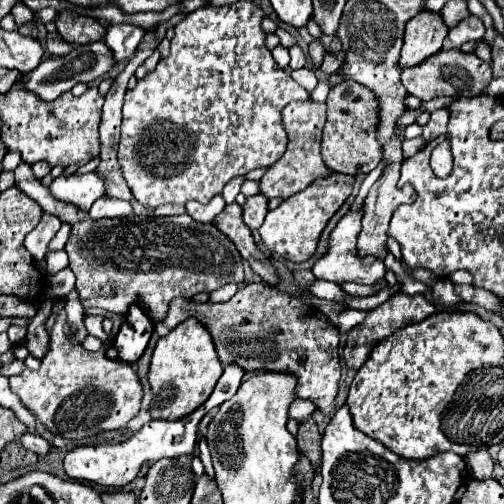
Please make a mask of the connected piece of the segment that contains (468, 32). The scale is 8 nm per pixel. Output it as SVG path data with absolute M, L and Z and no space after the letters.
M472 15L472 17L460 21L454 29L450 29L448 39L450 39L450 45L452 45L452 47L462 47L462 45L468 43L468 41L478 41L478 39L482 39L484 33L486 33L484 23L482 23L478 17Z

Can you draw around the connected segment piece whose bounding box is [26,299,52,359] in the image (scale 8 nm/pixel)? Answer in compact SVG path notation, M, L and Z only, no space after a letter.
M44 299L42 305L40 305L38 315L28 325L28 335L26 335L28 343L26 343L26 347L28 347L30 355L34 355L38 359L42 359L46 355L46 351L48 351L46 349L48 347L48 331L44 329L44 321L50 315L50 309L52 309L52 301Z

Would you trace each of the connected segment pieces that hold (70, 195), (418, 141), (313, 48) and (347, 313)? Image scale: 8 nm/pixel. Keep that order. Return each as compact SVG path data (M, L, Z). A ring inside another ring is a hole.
M94 173L86 175L70 175L70 177L56 177L48 187L52 197L64 203L74 203L78 209L88 211L92 203L104 197L104 181Z
M416 137L416 139L406 139L406 141L402 143L404 157L412 157L412 153L418 153L422 147L424 147L424 139L422 139L422 137Z
M312 41L310 43L310 49L308 49L308 57L310 61L314 63L314 67L320 67L322 61L324 61L324 55L328 53L328 49L320 43L320 41Z
M344 309L338 313L338 329L340 333L348 333L352 327L356 327L364 319L364 311L354 311L354 309Z

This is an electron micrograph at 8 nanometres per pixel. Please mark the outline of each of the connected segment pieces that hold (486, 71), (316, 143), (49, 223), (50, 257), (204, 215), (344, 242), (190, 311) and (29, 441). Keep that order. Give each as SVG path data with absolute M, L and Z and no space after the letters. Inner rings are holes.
M448 49L438 51L420 65L404 67L400 81L406 87L406 91L422 101L430 101L438 95L462 95L462 97L474 97L480 95L482 89L490 83L492 69L488 63L478 59L474 53L464 53L460 49Z
M292 101L286 105L284 113L284 127L288 131L288 149L282 155L280 161L276 161L266 175L260 179L260 193L264 193L268 199L272 197L290 197L298 191L304 191L312 181L320 177L328 177L332 171L324 165L322 155L320 155L320 137L322 137L322 127L326 121L326 103L314 103L314 101Z
M42 213L40 223L34 227L32 233L28 233L24 245L26 245L26 249L32 253L32 257L36 261L38 259L44 259L44 255L48 253L48 243L58 233L60 225L62 225L62 221L58 217L52 217L48 213Z
M60 249L60 251L50 251L50 253L46 255L46 263L48 263L48 273L54 275L54 273L58 273L60 269L64 269L64 267L68 265L68 255L66 255L64 249Z
M216 195L212 197L212 201L208 203L196 203L196 201L188 201L186 203L186 213L194 219L194 221L200 221L200 223L210 223L214 221L214 217L226 207L226 201L222 195Z
M350 211L348 215L344 215L340 219L340 223L336 225L336 229L330 233L330 241L328 241L328 251L314 263L312 273L316 279L326 279L332 283L364 283L364 285L372 285L378 279L384 277L384 261L378 257L360 257L358 249L356 249L356 239L360 233L360 219L362 213L360 211Z
M250 283L226 303L194 303L176 297L162 323L168 329L174 329L186 317L204 321L212 331L218 357L224 365L236 363L246 371L268 369L294 373L298 375L298 397L312 399L326 415L334 411L334 397L340 381L340 333L322 311L278 291L272 285Z
M26 431L22 437L18 437L16 443L22 445L22 447L26 447L26 449L30 449L30 451L34 451L34 453L40 453L40 455L46 455L46 453L50 451L50 447L52 447L44 437L32 435L32 433L28 433L28 431Z

